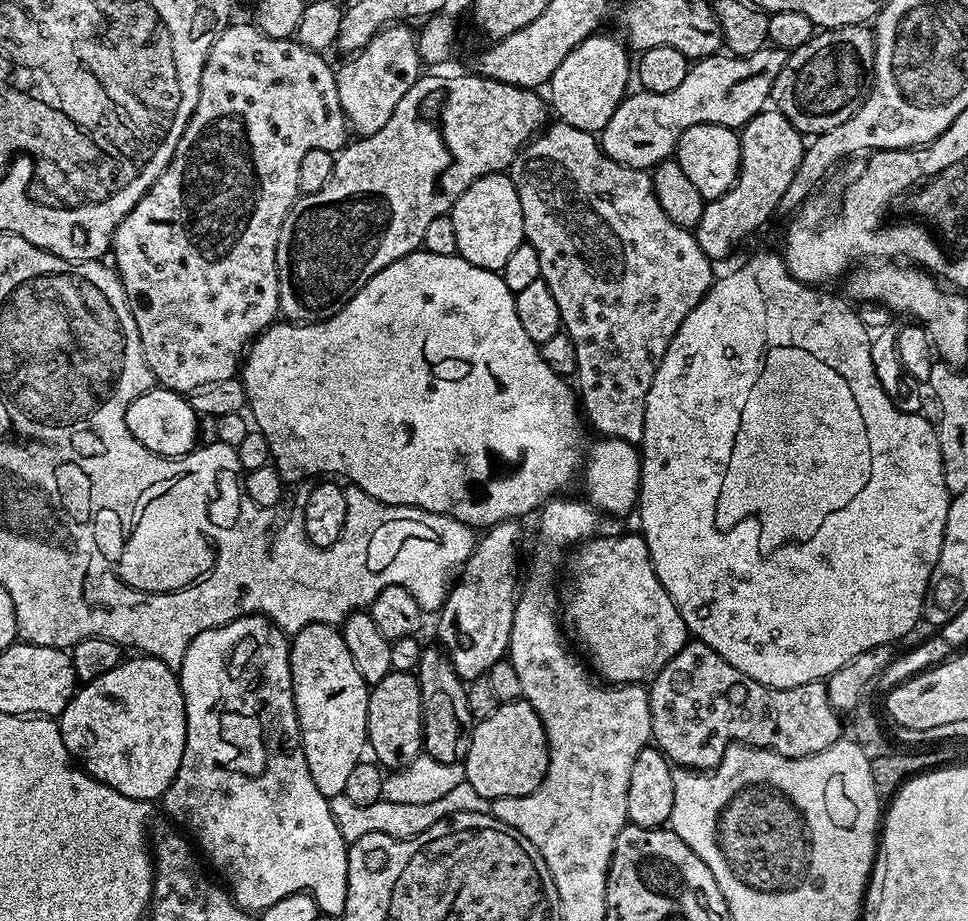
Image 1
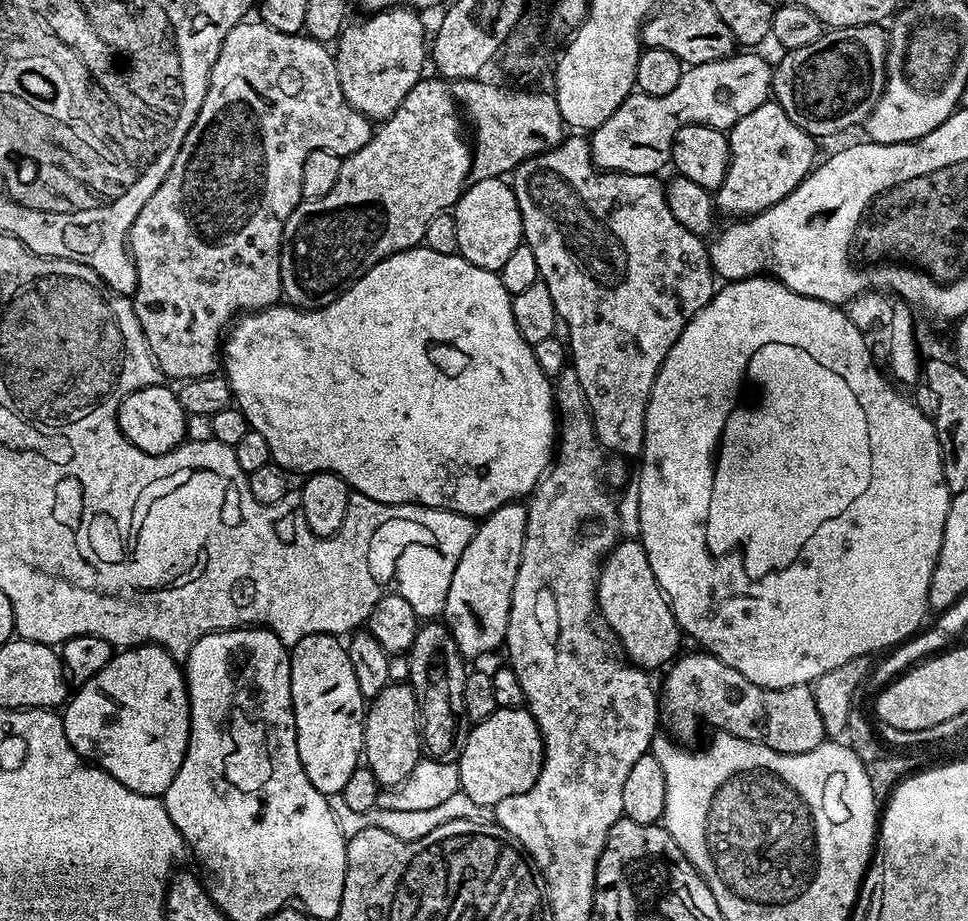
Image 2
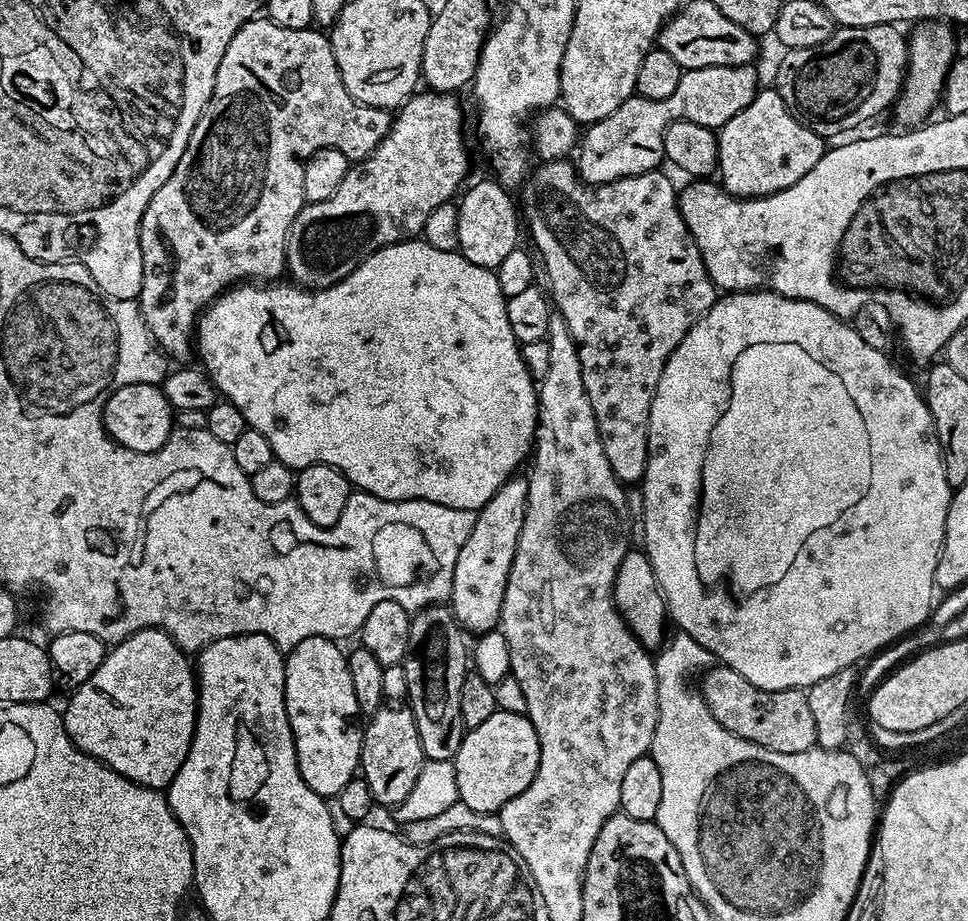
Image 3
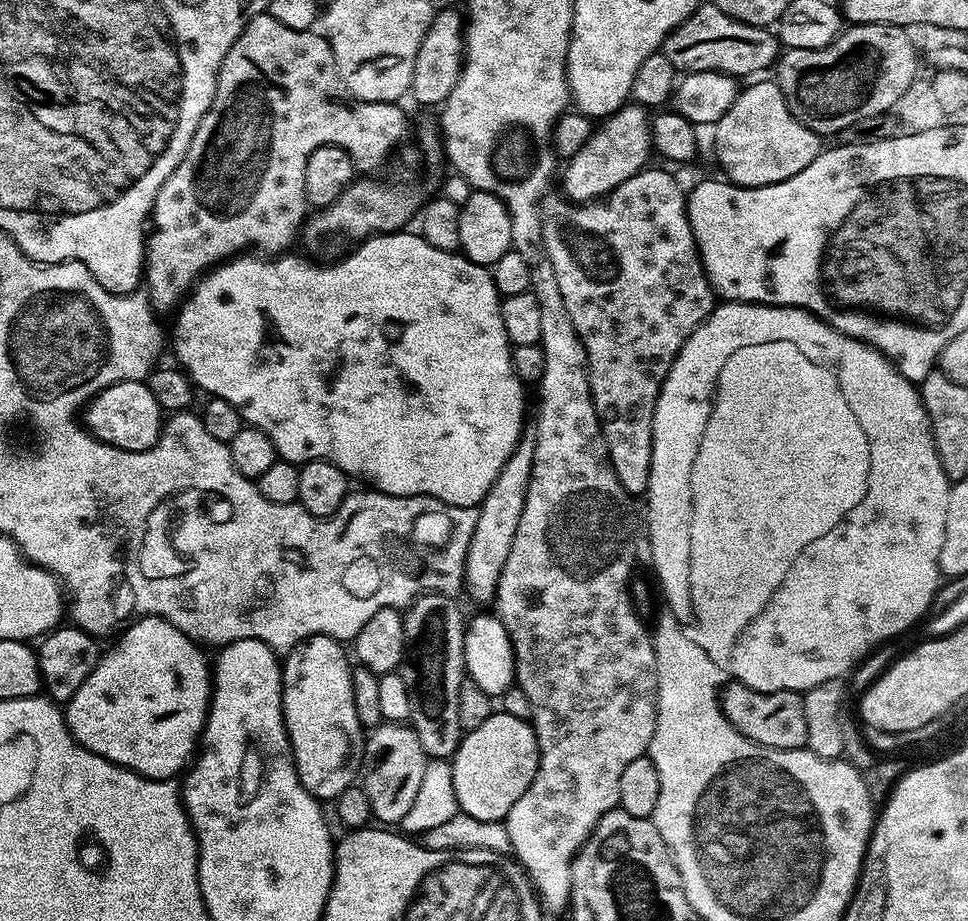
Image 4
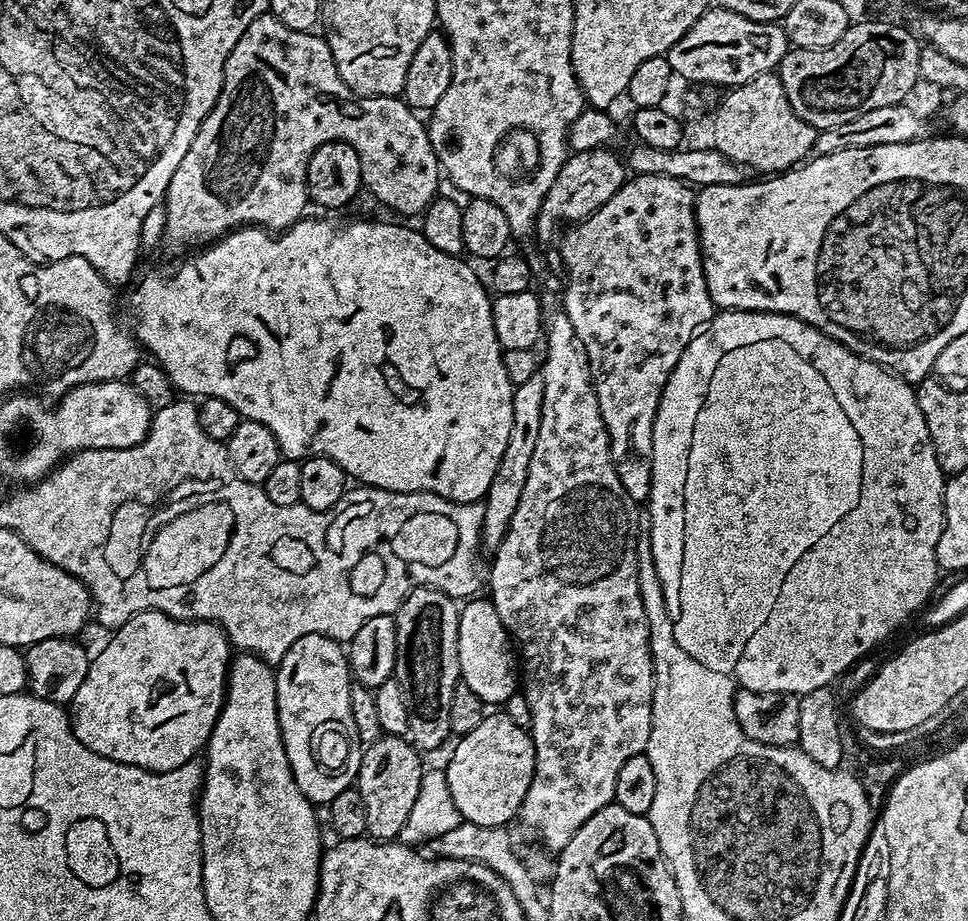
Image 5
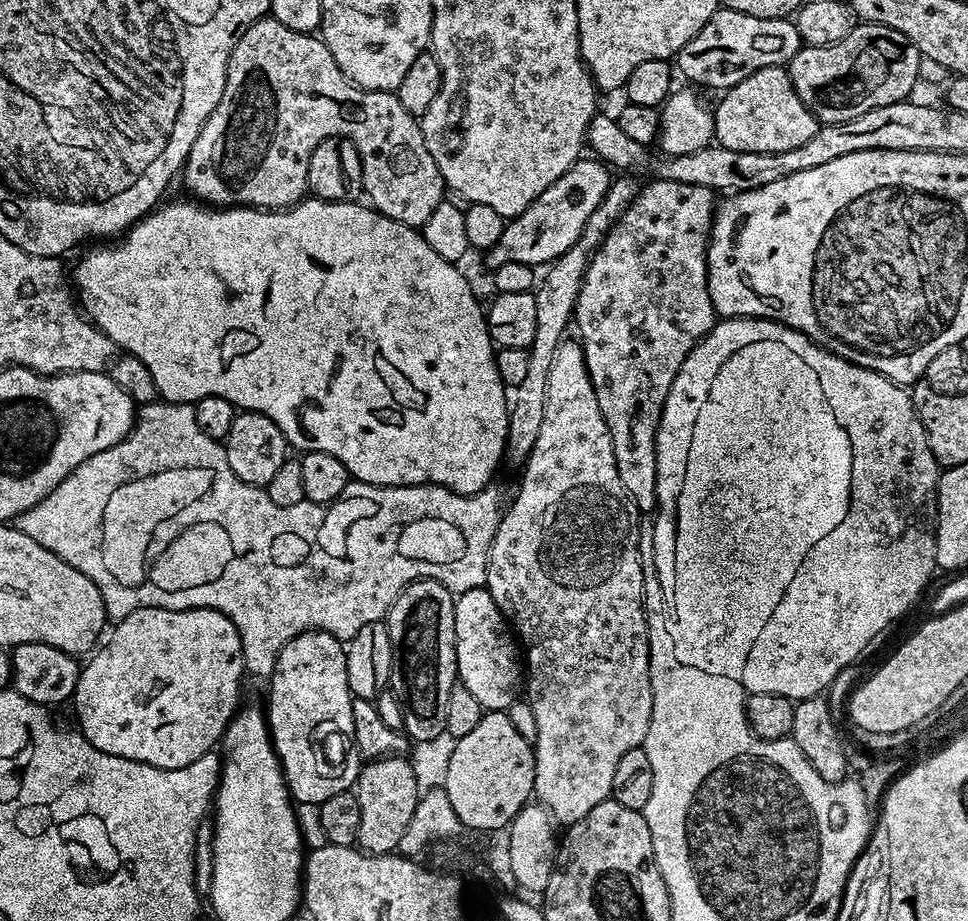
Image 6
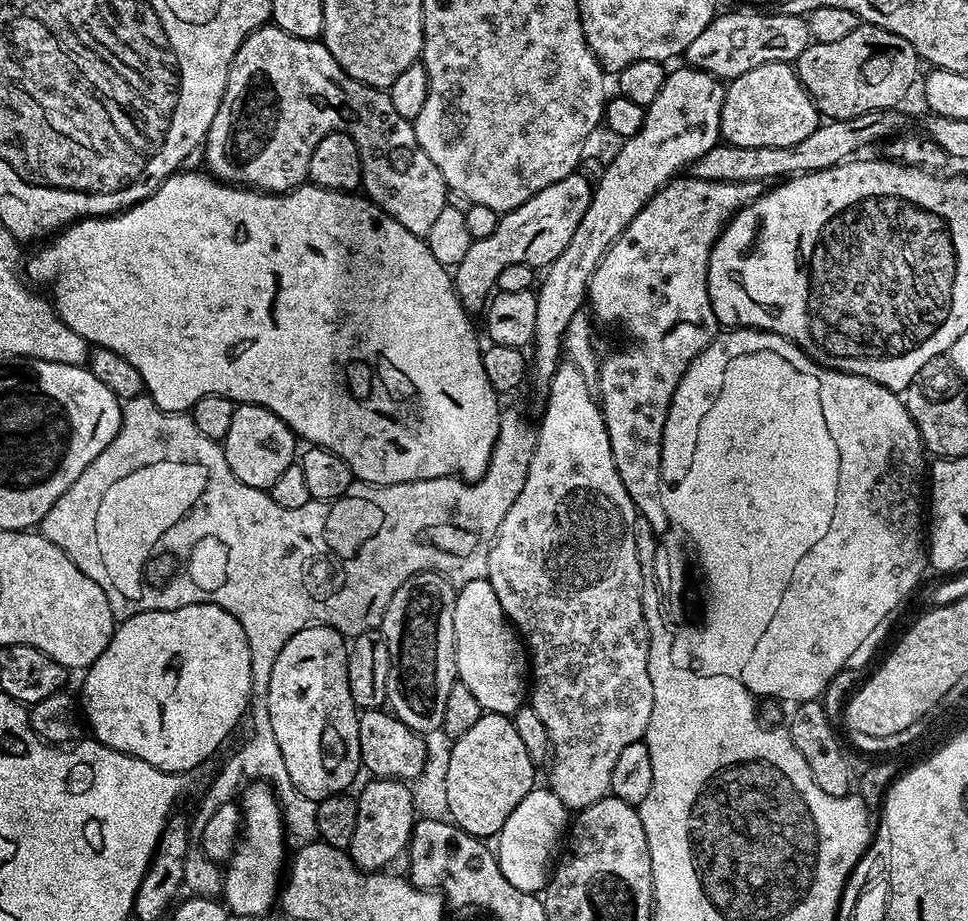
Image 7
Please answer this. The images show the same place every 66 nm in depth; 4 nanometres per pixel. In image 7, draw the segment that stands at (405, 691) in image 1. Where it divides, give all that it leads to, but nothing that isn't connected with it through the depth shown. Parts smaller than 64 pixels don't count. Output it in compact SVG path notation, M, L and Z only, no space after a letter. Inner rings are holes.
M369 779L369 784L358 792L358 826L346 849L352 860L366 872L384 870L396 855L407 849L412 838L412 826L417 812L412 805L412 788L402 780Z

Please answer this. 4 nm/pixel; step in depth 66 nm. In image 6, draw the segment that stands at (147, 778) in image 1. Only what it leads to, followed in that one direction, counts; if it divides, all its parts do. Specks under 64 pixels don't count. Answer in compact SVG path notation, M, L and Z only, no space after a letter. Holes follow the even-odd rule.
M136 608L124 620L115 625L112 633L107 633L106 639L87 657L81 667L78 686L74 690L70 701L71 707L76 707L76 716L80 719L78 731L86 737L90 746L102 750L106 754L114 754L118 758L130 758L134 762L142 762L159 768L185 768L197 758L208 756L211 748L221 743L228 723L238 711L240 700L240 679L245 679L244 651L238 630L234 622L226 614L213 608L187 608L186 610L166 610L165 608Z

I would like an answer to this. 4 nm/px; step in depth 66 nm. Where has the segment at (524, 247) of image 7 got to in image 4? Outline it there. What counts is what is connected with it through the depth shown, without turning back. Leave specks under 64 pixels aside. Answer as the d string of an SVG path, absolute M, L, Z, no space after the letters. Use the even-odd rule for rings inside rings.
M629 102L623 108L612 113L603 121L604 124L593 131L592 136L578 150L578 154L567 157L564 168L563 195L577 204L587 204L590 200L598 200L608 195L626 178L643 172L653 159L652 122L649 109Z

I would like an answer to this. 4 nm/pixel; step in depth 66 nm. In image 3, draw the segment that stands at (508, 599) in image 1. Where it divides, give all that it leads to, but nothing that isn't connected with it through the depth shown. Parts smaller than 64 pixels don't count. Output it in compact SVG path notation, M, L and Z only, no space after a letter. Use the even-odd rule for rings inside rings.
M517 474L507 480L476 512L474 530L466 538L466 546L458 550L458 563L454 566L454 586L450 607L465 633L491 632L500 623L502 600L506 598L506 582L510 578L510 566L514 566L514 554L518 550L518 538L522 534L522 522L528 505L528 477Z

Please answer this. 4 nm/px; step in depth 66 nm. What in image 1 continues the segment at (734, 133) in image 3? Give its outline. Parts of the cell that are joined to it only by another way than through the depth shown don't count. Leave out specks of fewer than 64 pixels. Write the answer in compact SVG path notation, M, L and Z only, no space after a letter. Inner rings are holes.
M765 110L754 118L750 118L750 122L739 129L738 135L740 137L738 178L734 182L734 186L730 186L730 190L726 190L726 194L705 203L702 218L696 223L694 229L698 246L702 246L702 254L706 254L713 262L726 259L743 240L750 239L771 216L777 215L778 202L782 202L782 194L786 194L786 186L790 186L790 182L802 162L802 154L806 147L805 137L782 113L775 110Z

